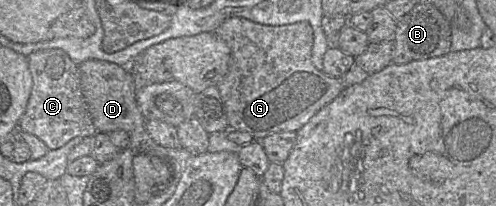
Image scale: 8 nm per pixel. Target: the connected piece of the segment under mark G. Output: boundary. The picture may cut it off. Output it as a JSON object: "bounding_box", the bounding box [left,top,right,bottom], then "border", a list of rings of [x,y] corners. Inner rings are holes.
{"bounding_box":[214,17,344,140],"border":[[[232,17],[226,19],[214,32],[231,50],[229,70],[217,85],[230,130],[247,132],[254,140],[261,140],[278,132],[297,132],[317,111],[334,100],[344,89],[341,79],[328,76],[313,65],[311,56],[314,34],[309,22],[268,26],[245,18]]]}

